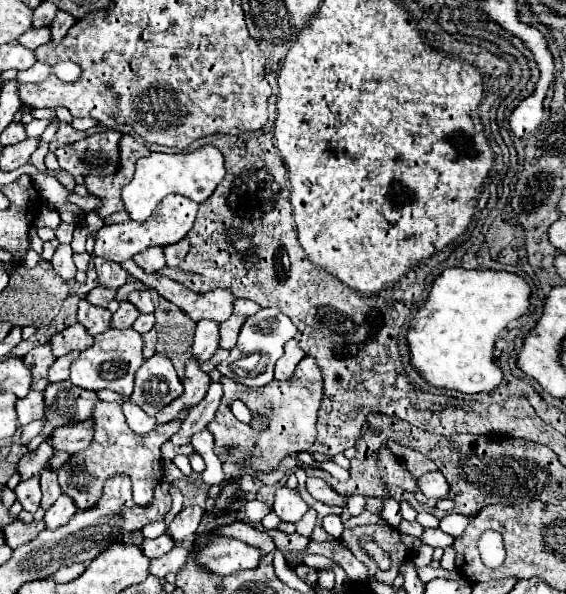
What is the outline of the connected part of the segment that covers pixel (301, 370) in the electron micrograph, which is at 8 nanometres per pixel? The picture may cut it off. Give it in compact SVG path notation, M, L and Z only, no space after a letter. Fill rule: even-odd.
M306 356L296 366L294 376L286 382L272 380L266 386L250 388L250 386L238 384L238 382L230 382L230 378L222 378L222 386L224 386L222 404L218 406L216 418L206 426L214 434L214 452L218 454L218 458L222 462L232 460L234 458L232 448L238 448L246 454L260 456L260 462L258 462L260 470L274 470L284 456L304 452L314 444L314 440L316 440L316 420L318 420L316 414L318 414L320 402L324 398L322 370L320 370L320 366L316 366L314 358ZM238 398L246 402L250 412L260 412L260 414L268 416L268 420L270 420L268 430L258 432L258 430L250 428L250 424L244 424L244 422L240 422L232 416L230 404Z

